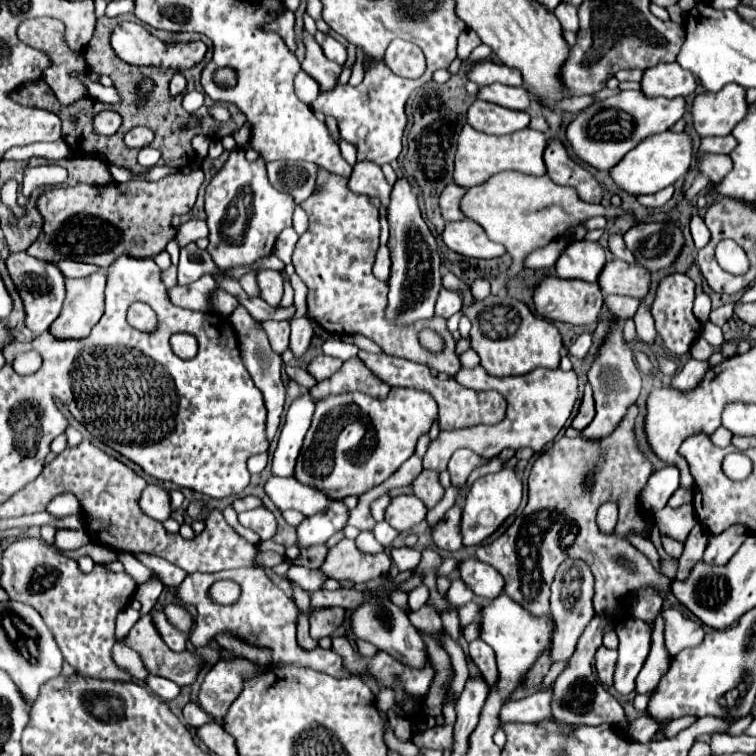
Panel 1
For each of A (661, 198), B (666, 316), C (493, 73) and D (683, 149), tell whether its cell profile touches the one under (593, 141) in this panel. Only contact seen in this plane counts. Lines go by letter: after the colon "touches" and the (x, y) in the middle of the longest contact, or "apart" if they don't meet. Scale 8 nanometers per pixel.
A: apart
B: apart
C: apart
D: touches (636, 145)

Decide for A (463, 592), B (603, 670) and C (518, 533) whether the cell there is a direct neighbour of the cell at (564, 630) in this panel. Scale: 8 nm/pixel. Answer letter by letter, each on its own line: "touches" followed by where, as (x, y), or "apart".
A: apart
B: apart
C: touches (593, 577)

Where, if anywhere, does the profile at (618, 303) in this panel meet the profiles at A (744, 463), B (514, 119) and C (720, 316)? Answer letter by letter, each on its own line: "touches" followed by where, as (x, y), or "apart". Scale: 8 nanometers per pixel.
A: apart
B: apart
C: apart

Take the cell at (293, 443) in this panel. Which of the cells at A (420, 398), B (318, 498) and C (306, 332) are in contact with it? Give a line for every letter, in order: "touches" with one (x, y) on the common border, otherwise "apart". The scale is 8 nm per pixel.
A: touches (303, 439)
B: touches (282, 476)
C: apart

